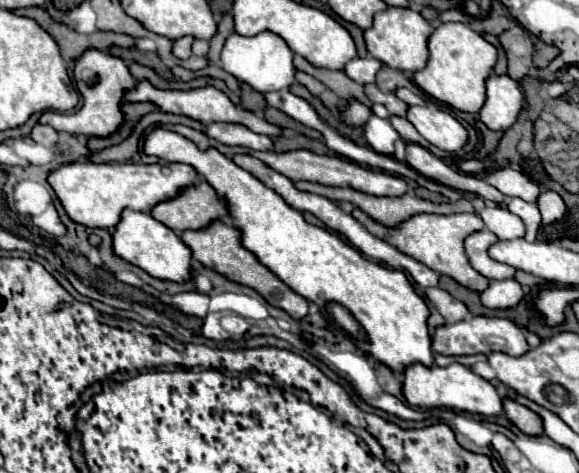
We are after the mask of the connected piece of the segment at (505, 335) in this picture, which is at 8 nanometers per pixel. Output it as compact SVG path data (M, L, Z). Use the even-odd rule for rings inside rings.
M471 317L467 321L437 327L435 335L433 335L433 351L441 353L441 355L475 355L475 353L489 355L493 351L499 351L499 353L519 357L519 355L525 355L529 351L529 343L525 341L523 331L509 319Z

